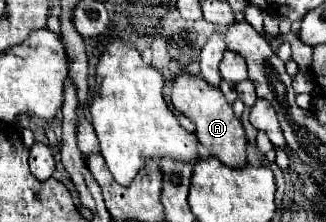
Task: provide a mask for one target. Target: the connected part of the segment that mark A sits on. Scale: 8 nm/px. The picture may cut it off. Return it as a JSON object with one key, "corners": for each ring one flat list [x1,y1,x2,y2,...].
{"corners":[[181,72,175,80,173,80,173,90,171,90,171,104,177,112,185,114,189,120,195,122,197,126,197,140,201,146,205,146,209,150,211,156,219,158,223,164,227,164,229,168,241,168,247,164,247,154,245,154,245,132,241,126,241,120,233,114,231,104,227,104,225,96,219,92,219,88,209,86,201,76,189,74,189,72]]}

